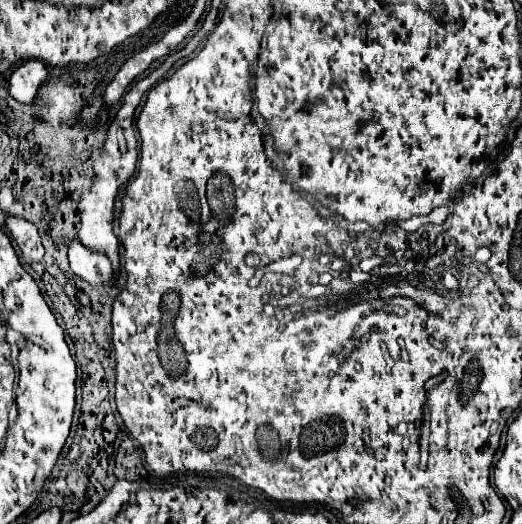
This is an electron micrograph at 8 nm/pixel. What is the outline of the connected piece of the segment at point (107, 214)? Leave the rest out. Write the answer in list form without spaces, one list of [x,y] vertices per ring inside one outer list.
[[[163,64],[159,66],[155,72],[151,72],[149,76],[145,76],[143,80],[139,80],[127,94],[125,94],[125,100],[123,100],[123,106],[119,108],[111,128],[109,128],[109,136],[107,136],[107,142],[105,146],[95,154],[91,156],[93,160],[93,168],[95,168],[95,180],[91,184],[91,192],[87,192],[81,200],[81,232],[79,232],[79,240],[81,244],[85,244],[89,250],[97,250],[101,254],[105,254],[109,260],[111,260],[111,266],[113,266],[113,276],[117,278],[119,276],[119,242],[117,242],[117,236],[113,232],[113,216],[115,216],[115,198],[121,190],[121,186],[131,178],[133,170],[135,170],[135,164],[137,164],[137,138],[135,138],[135,132],[133,132],[133,114],[135,114],[135,108],[139,106],[141,102],[141,96],[153,86],[157,84],[163,76],[167,76],[167,72],[171,70],[173,64]]]

